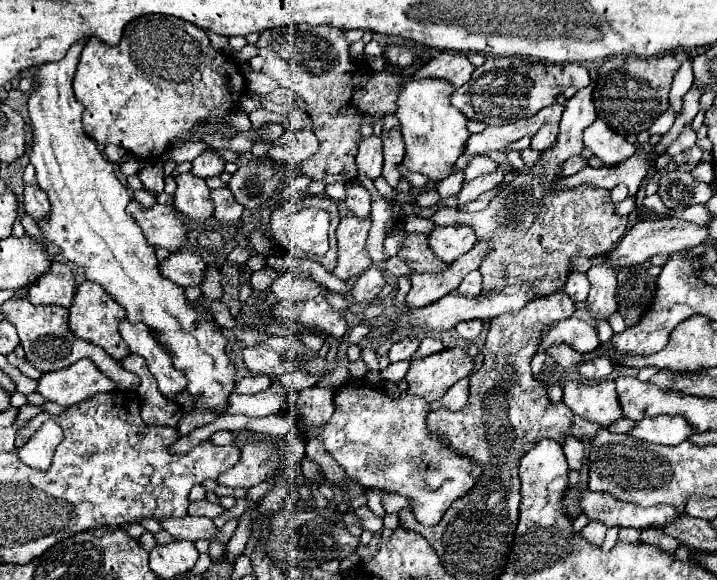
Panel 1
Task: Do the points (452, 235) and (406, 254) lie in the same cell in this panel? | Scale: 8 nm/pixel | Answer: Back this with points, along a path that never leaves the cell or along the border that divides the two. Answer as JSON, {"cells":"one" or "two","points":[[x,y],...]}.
{"cells":"two","points":[[425,235],[430,251],[433,252],[433,254],[438,259],[441,259],[446,265],[448,265]]}

